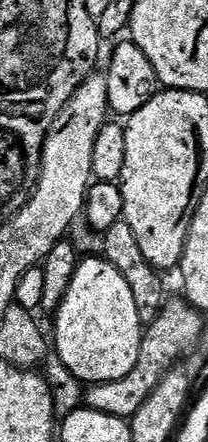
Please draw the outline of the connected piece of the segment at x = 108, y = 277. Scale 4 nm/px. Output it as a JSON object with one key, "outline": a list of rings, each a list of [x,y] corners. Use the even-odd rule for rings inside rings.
{"outline":[[[102,257],[83,260],[76,271],[70,272],[71,284],[53,315],[53,351],[84,385],[117,381],[137,365],[145,324],[139,320],[125,277]]]}

